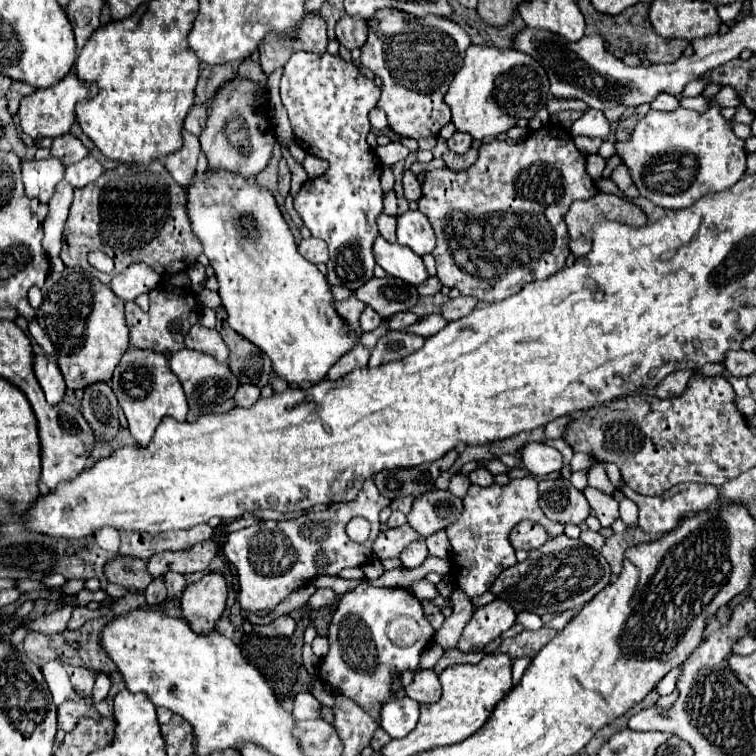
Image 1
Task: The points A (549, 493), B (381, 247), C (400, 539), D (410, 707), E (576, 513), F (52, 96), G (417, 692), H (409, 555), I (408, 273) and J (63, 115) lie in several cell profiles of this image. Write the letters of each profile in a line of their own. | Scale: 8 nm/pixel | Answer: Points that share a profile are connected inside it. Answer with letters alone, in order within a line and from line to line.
A E
B I
C
D
F J
G
H

